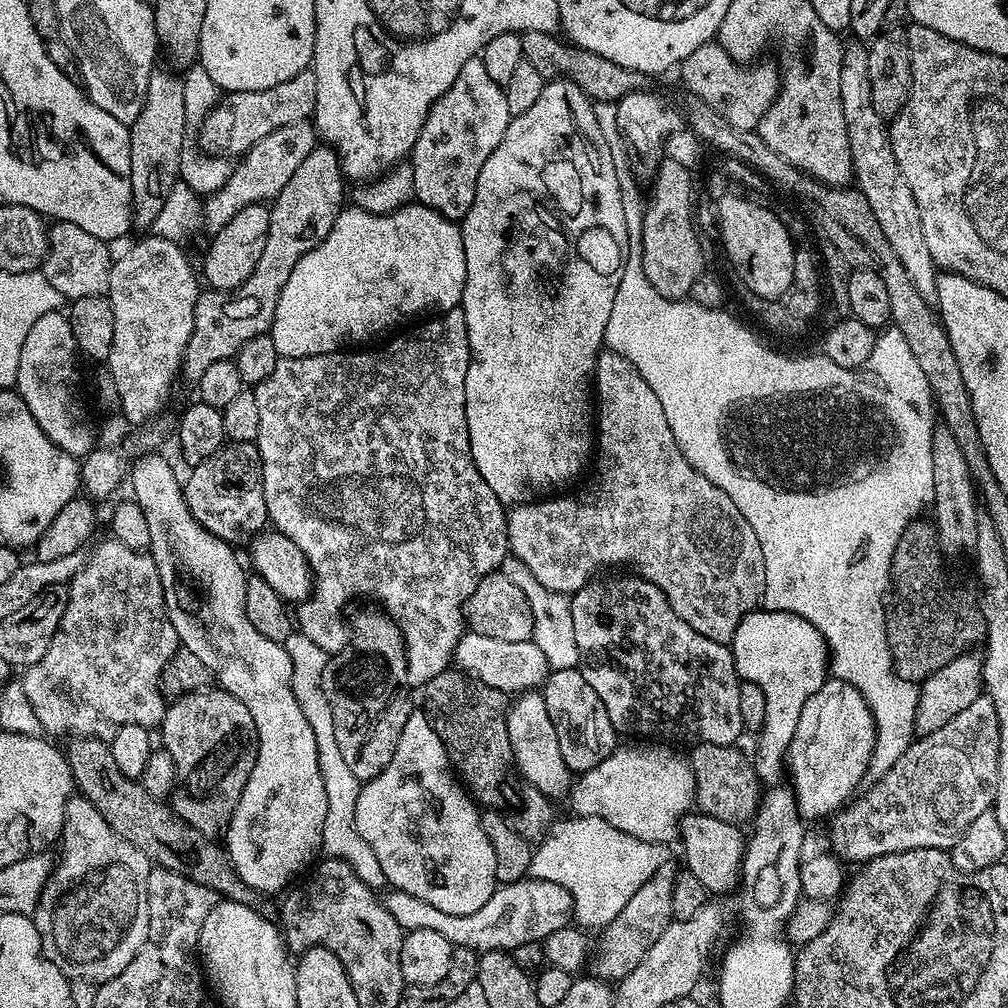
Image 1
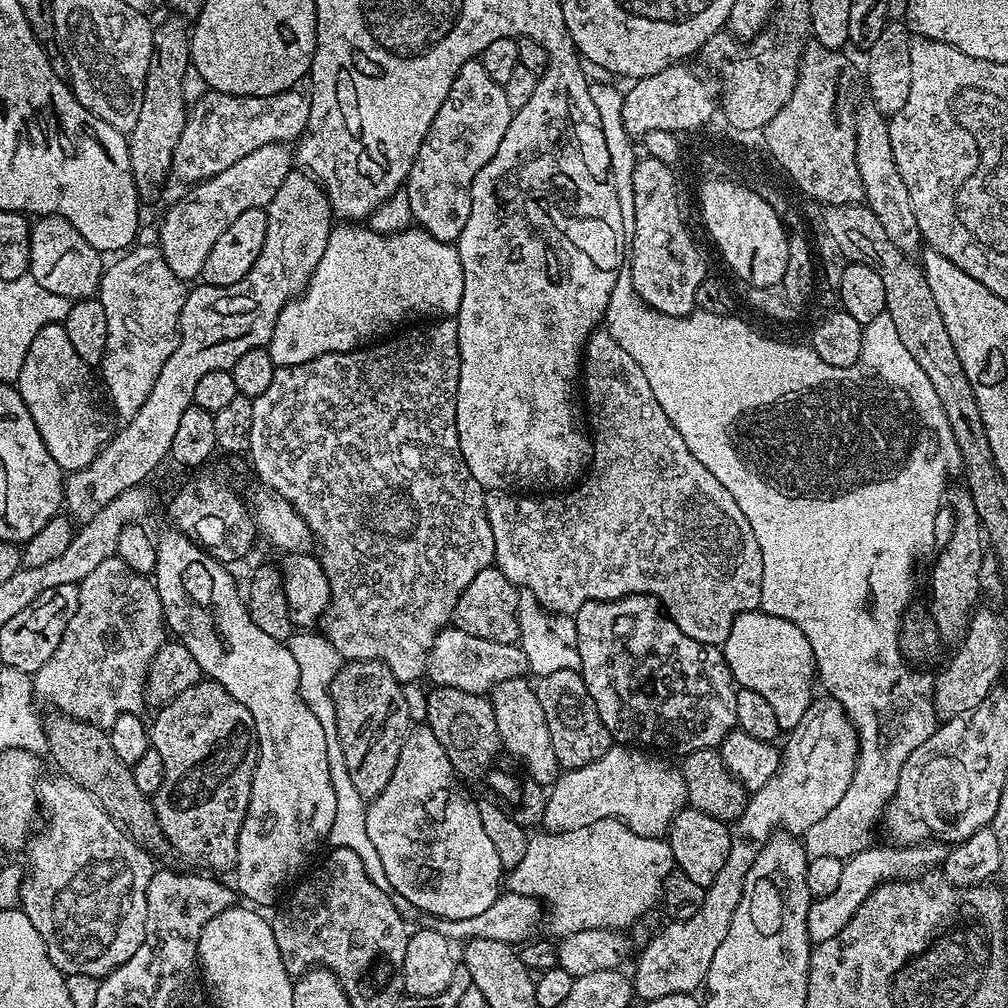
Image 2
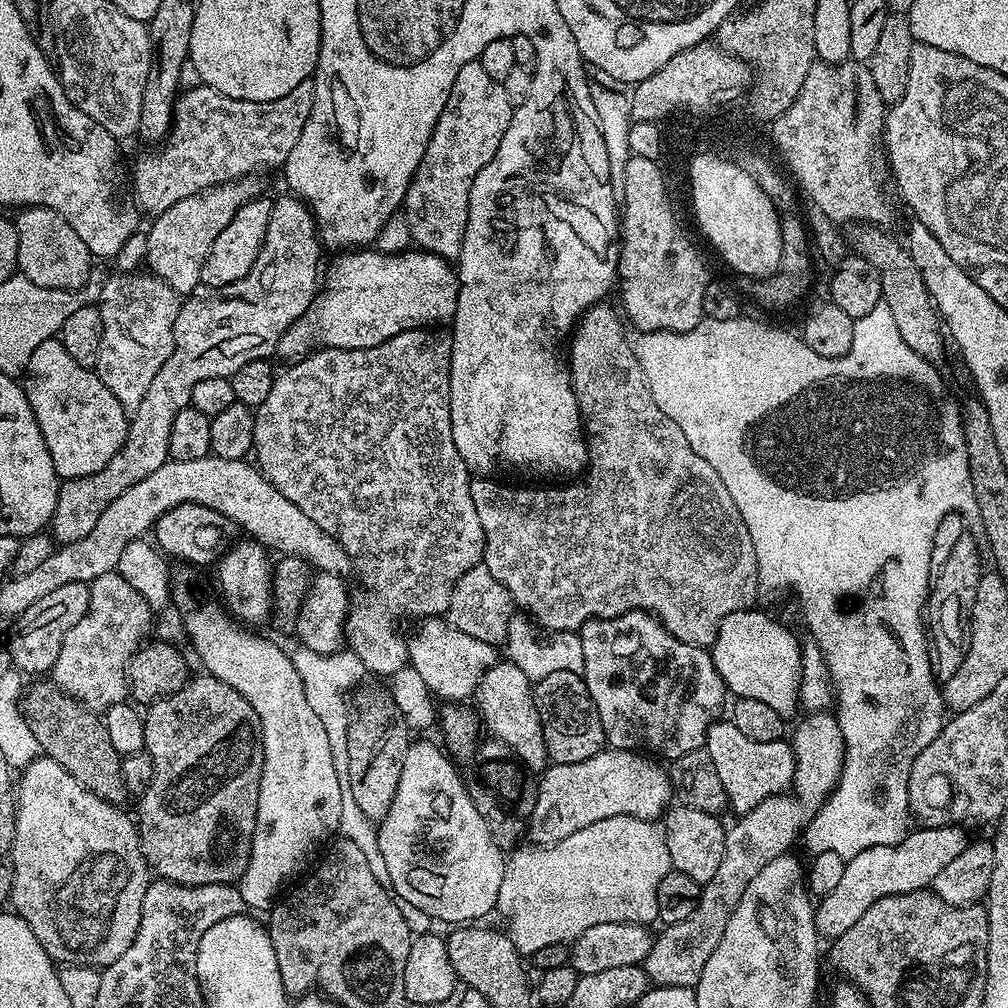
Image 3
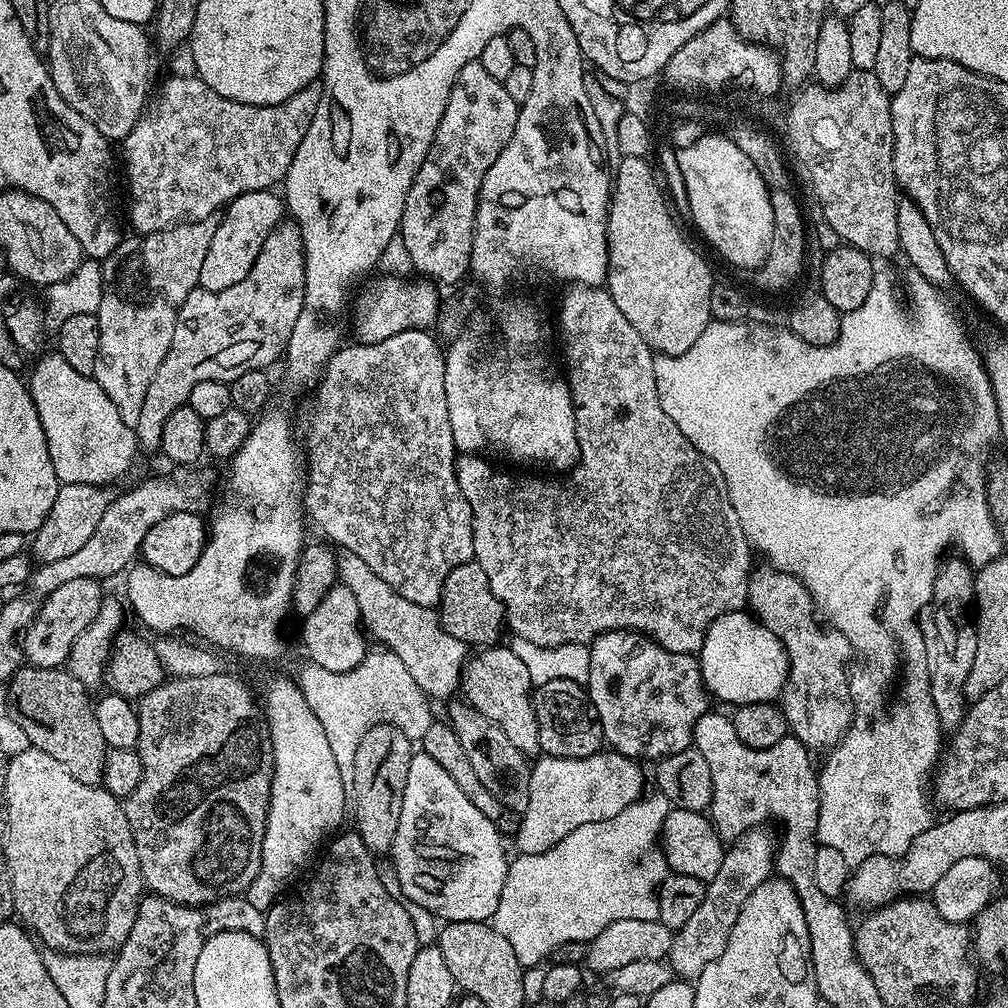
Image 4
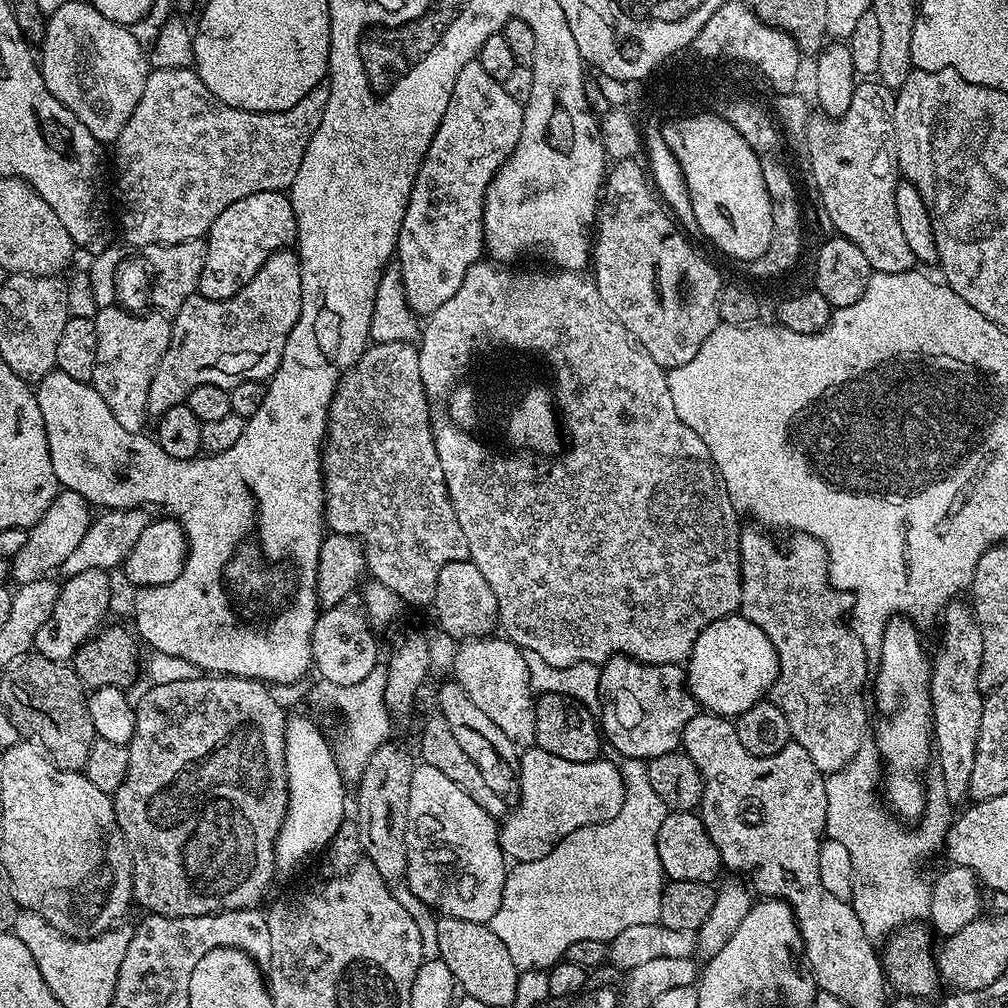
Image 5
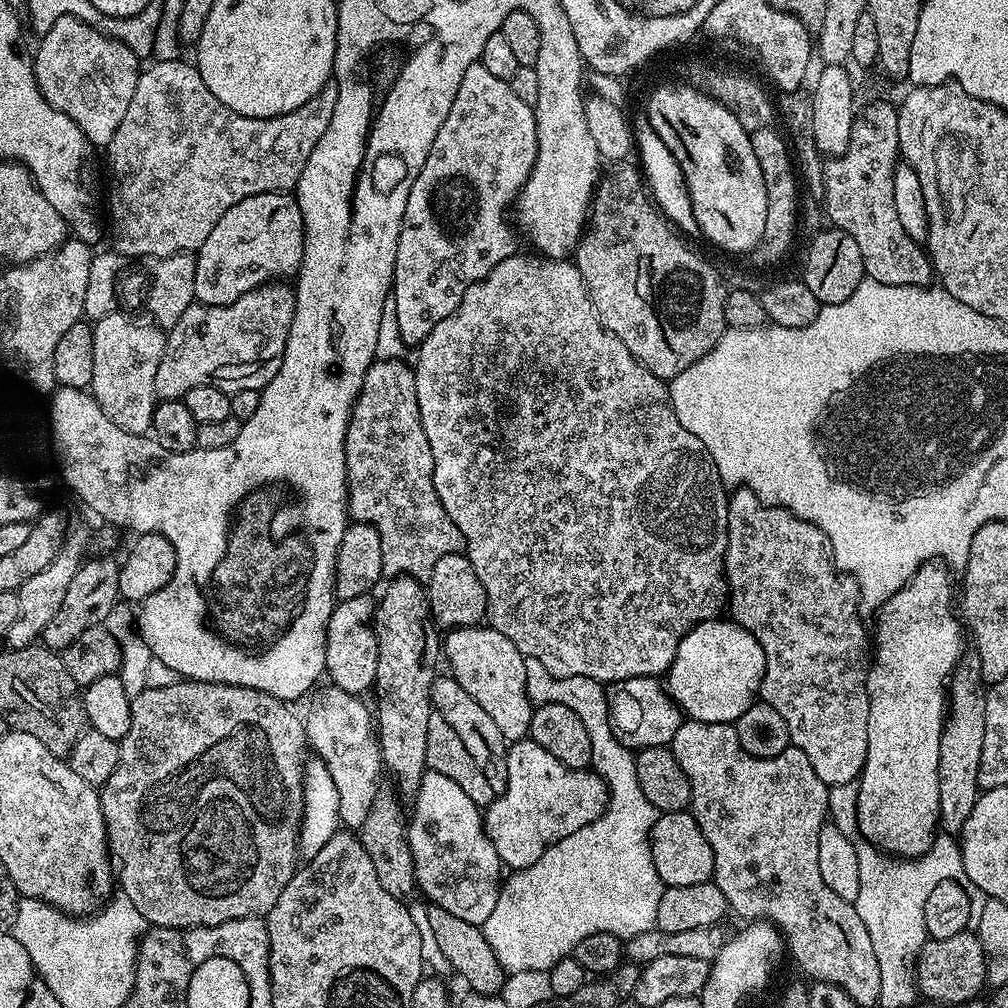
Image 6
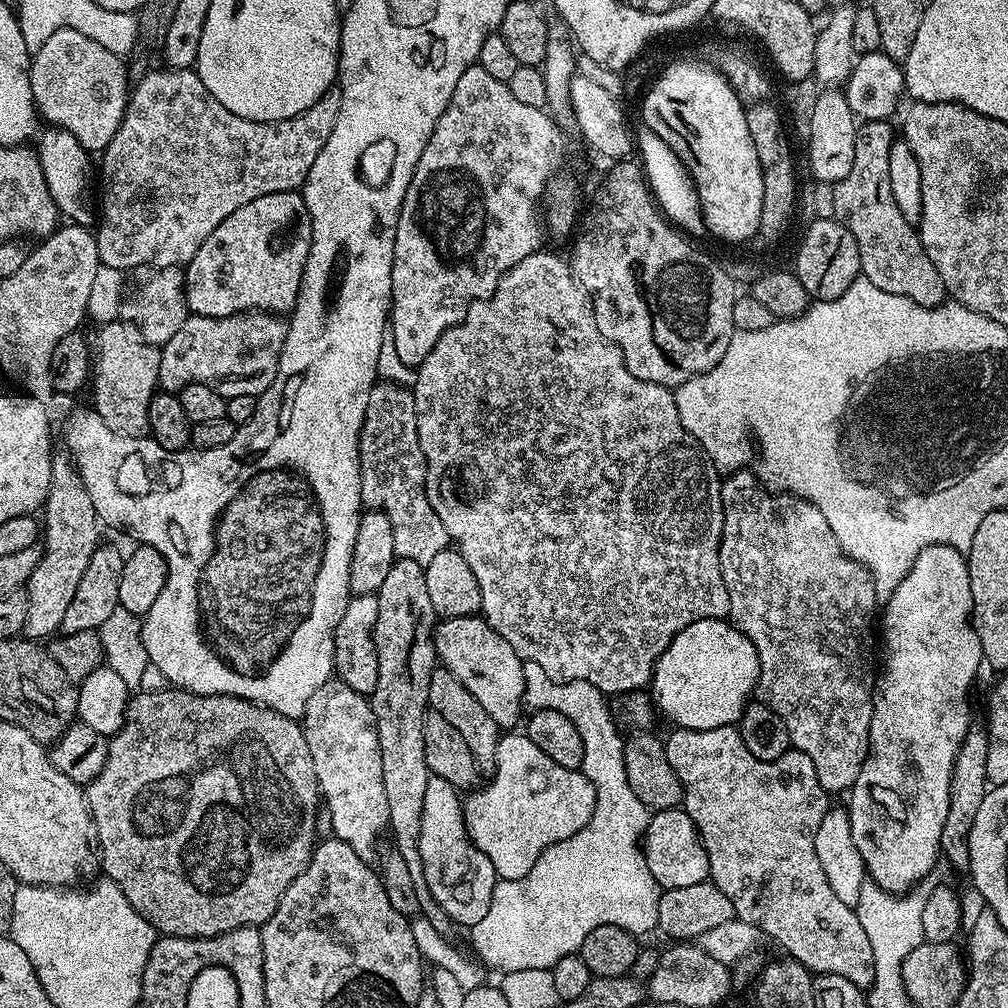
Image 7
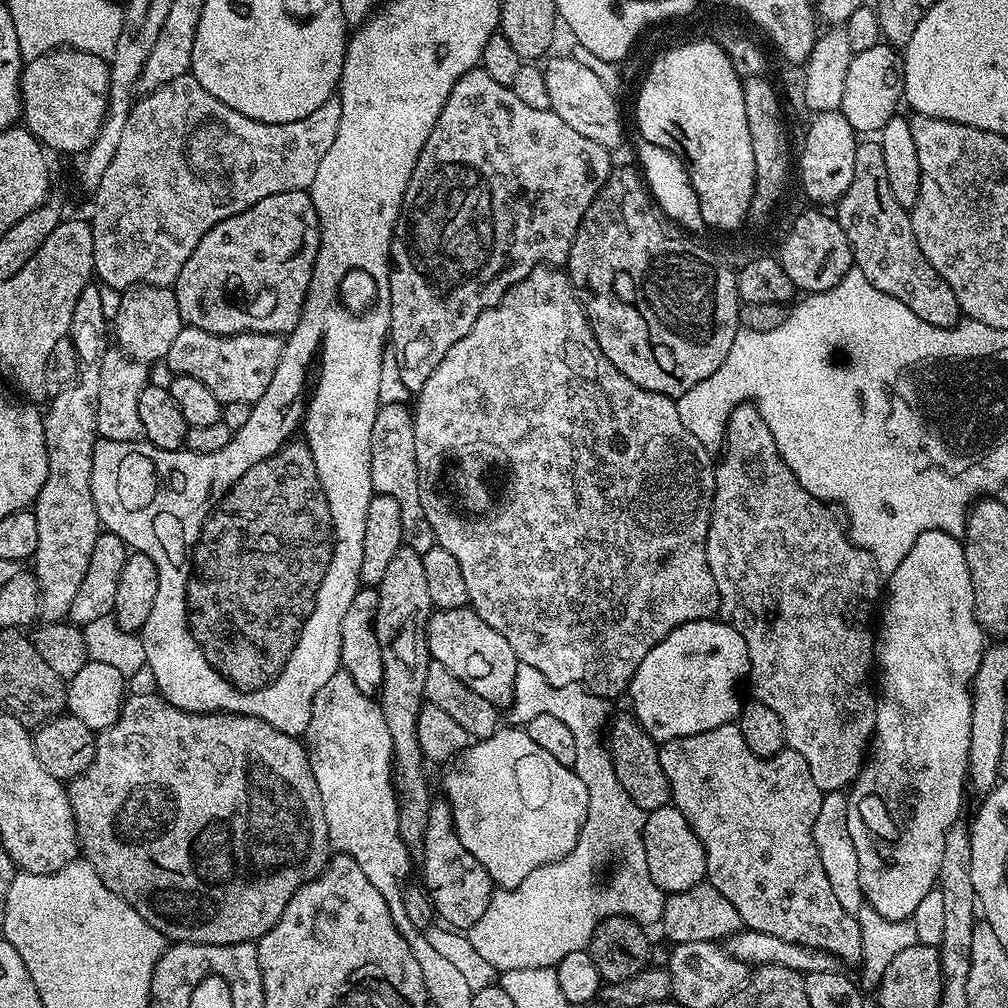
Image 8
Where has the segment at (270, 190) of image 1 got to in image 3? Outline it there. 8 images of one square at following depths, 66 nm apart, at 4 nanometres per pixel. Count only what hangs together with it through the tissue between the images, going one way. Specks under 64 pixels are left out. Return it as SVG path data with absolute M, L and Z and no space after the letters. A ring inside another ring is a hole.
M251 175L225 184L215 184L205 192L182 198L182 202L174 202L174 206L155 217L148 228L148 241L144 244L148 251L147 267L152 275L162 278L162 282L181 294L201 287L202 266L206 262L206 254L210 254L210 246L214 246L214 238L218 238L222 230L226 230L230 218L234 218L234 214L238 214L238 210L246 206L246 202L261 195L260 184L256 180L259 179Z

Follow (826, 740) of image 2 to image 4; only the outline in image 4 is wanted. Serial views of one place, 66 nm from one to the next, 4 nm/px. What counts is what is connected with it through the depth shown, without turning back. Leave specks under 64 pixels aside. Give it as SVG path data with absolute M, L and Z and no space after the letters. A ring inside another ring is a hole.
M753 826L736 839L725 851L718 874L707 881L702 906L698 906L697 912L686 921L686 926L675 929L666 963L679 979L695 982L702 970L720 957L722 950L726 950L726 942L730 942L730 930L734 930L734 922L738 922L746 898L750 898L750 894L773 875L778 840L768 830L764 826Z

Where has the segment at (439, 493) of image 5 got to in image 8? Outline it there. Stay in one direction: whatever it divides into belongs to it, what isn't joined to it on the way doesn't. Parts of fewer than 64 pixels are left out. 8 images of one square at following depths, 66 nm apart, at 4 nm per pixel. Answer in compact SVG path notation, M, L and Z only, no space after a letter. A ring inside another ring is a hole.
M403 403L381 404L374 418L370 438L370 474L372 491L382 496L393 496L402 512L402 530L407 547L424 553L434 547L430 522L426 522L422 502L418 498L418 466L414 458L413 413L404 409Z

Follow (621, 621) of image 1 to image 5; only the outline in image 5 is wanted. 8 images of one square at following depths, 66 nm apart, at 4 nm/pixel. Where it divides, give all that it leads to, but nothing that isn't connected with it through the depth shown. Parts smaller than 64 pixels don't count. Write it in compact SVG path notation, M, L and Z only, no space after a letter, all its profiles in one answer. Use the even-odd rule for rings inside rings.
M617 654L604 661L599 672L598 723L614 751L629 760L647 762L681 747L686 722L696 716L698 705L680 664L641 664Z

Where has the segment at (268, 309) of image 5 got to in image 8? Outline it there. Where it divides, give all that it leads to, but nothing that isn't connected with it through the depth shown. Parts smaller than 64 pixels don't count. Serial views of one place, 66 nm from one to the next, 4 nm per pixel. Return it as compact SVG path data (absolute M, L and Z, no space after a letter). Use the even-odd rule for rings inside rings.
M185 326L181 328L178 338L170 342L166 365L168 364L169 373L198 378L198 382L202 382L202 386L206 386L206 390L210 390L210 394L214 394L214 398L218 398L221 405L230 402L246 402L253 405L258 398L262 398L262 394L266 394L266 386L270 386L270 378L274 378L274 370L278 370L283 349L284 340L270 334L239 332L233 336L219 336L206 330Z

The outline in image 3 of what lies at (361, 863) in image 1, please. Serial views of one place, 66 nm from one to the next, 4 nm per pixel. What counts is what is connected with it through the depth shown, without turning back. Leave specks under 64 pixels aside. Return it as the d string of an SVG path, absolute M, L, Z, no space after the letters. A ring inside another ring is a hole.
M303 646L297 647L297 649L297 652L291 653L292 661L298 670L298 678L302 678L302 690L306 690L306 702L310 702L314 714L318 714L322 727L326 729L326 738L330 741L330 754L334 754L334 770L338 770L338 786L342 786L342 818L338 829L339 835L345 840L354 842L354 846L358 846L358 850L362 850L374 878L378 878L378 882L382 882L384 888L391 889L390 873L386 870L382 850L378 850L377 825L364 817L362 810L358 810L358 802L354 802L354 794L350 794L350 782L348 781L350 704L344 701L343 692L350 691L363 676L366 676L365 666L351 650L341 650L334 653L333 656L327 656Z

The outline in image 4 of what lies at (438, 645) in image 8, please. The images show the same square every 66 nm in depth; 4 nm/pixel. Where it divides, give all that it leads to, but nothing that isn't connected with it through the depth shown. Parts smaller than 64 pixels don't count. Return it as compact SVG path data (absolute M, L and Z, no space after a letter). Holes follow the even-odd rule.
M488 646L467 661L462 677L462 692L465 692L467 703L477 708L490 722L494 722L514 742L514 746L525 758L536 758L541 755L538 742L538 718L532 705L534 685L530 670L526 670L522 658L514 654L510 646Z

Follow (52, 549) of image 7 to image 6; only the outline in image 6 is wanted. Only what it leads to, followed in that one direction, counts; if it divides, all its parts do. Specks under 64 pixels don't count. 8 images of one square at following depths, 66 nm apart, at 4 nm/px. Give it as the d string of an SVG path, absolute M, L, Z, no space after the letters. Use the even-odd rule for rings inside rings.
M76 528L67 533L64 545L60 547L60 553L42 570L42 574L34 574L34 578L26 578L26 582L20 587L20 613L10 626L6 637L8 648L27 648L41 639L46 630L46 625L54 614L58 614L58 606L66 598L66 590L70 590L70 582L74 582L74 574L78 574L82 561L85 559L84 547L90 544L90 536L87 536L82 529Z

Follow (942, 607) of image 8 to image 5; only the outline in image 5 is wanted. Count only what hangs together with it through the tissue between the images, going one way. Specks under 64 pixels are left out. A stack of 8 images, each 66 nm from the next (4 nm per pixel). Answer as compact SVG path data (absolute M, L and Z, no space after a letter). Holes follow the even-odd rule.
M911 619L889 620L882 634L880 665L874 668L876 712L880 715L880 721L874 724L874 743L882 761L882 782L886 788L888 786L887 807L903 821L913 819L916 822L924 815L926 789L922 773L929 767L928 756L930 760L934 752L932 696L928 693L932 662L929 653L924 653L924 644L915 626L908 620Z

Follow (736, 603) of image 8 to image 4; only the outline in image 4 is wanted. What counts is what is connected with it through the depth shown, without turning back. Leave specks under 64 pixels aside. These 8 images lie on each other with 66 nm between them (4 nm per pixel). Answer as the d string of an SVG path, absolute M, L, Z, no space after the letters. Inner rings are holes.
M771 566L763 567L757 567L753 571L748 587L747 607L756 619L766 626L766 630L770 630L783 642L788 655L788 677L784 683L784 691L778 697L779 707L784 709L791 735L797 736L810 750L831 750L843 740L852 727L852 695L848 685L848 659L853 659L854 656L852 644L835 628L821 623L816 606L812 603L812 595L797 576L791 576L789 572L779 572Z

